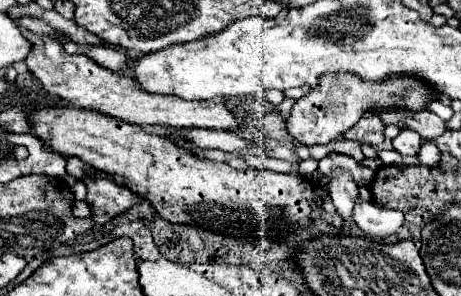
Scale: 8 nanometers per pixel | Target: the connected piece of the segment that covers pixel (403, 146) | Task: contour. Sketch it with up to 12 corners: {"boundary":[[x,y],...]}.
{"boundary":[[403,129],[393,139],[401,155],[417,155],[421,137],[413,129]]}

